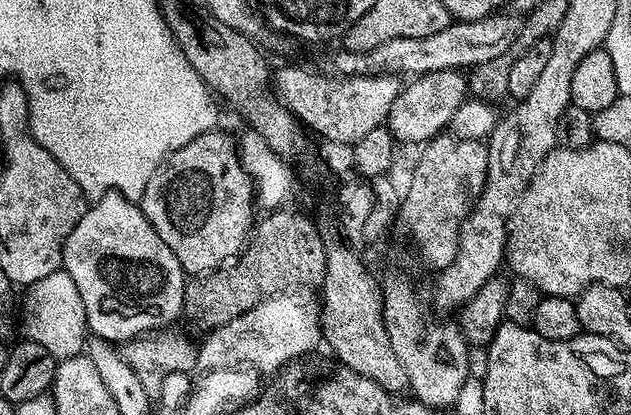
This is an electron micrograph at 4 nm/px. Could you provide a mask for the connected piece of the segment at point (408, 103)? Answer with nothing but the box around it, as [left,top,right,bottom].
[388,69,468,147]

